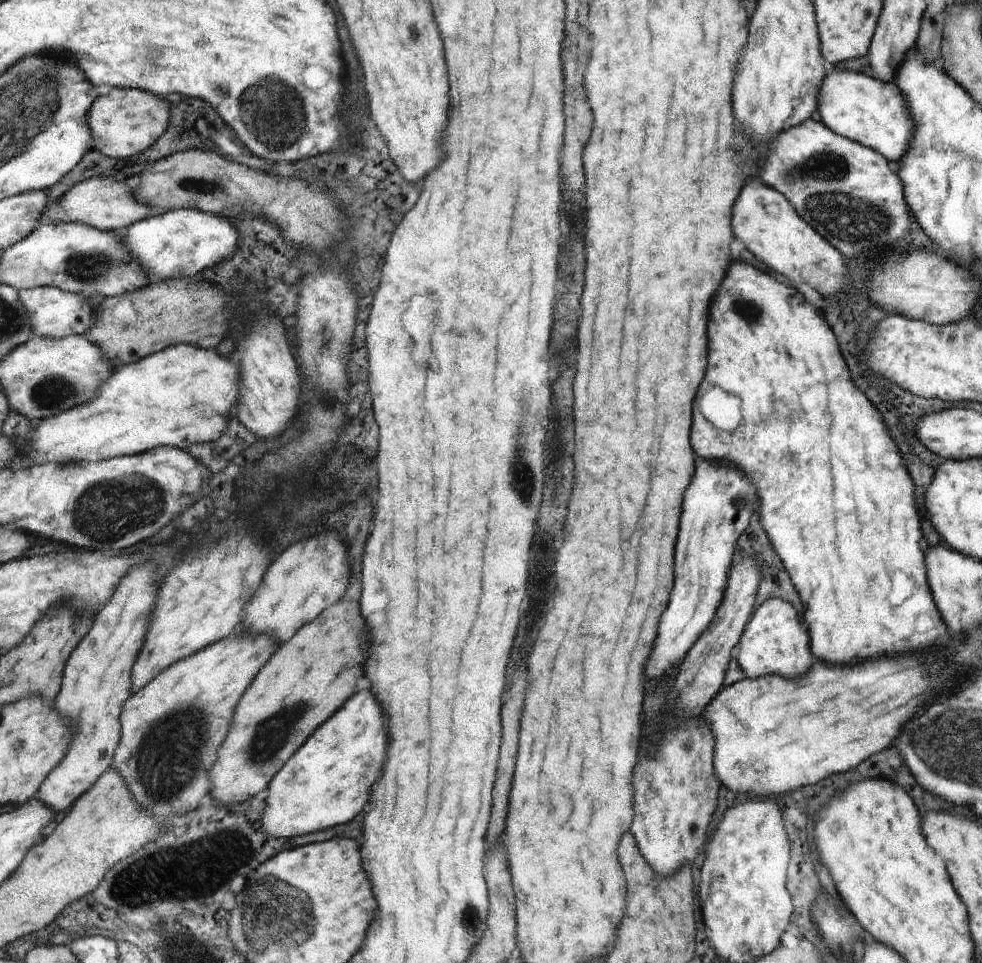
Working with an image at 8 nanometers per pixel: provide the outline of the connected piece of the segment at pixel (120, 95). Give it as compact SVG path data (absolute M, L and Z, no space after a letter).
M114 87L107 95L100 96L91 109L91 125L95 132L96 148L114 158L132 158L136 154L146 152L168 132L170 124L172 124L172 110L166 98L144 89Z

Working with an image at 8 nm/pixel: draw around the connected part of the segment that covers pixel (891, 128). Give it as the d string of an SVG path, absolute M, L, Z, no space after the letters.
M832 67L821 84L816 105L816 117L826 127L878 151L890 162L900 162L913 142L913 118L905 105L904 93L894 81L886 82L861 72Z

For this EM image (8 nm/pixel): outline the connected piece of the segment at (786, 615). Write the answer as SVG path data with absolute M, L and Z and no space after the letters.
M774 598L766 600L750 618L750 623L743 632L736 660L741 664L740 668L752 678L764 675L778 675L783 679L788 679L788 676L796 678L808 674L814 664L810 654L811 646L812 638L808 638L806 630L802 630L796 610L788 602Z

